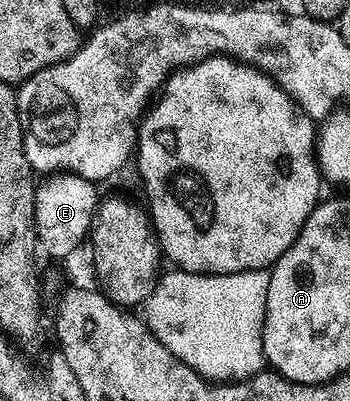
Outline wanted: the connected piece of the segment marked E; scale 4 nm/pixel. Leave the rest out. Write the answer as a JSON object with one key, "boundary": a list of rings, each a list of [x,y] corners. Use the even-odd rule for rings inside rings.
{"boundary":[[[58,172],[37,183],[34,192],[34,228],[38,232],[41,249],[65,252],[76,248],[89,235],[94,215],[98,209],[100,194],[97,194],[95,183],[89,182],[78,174]]]}

